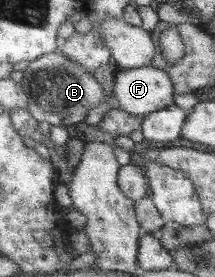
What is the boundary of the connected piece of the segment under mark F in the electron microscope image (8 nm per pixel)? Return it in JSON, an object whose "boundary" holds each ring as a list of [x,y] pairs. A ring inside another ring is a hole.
{"boundary":[[[150,65],[141,68],[125,69],[125,71],[118,73],[114,77],[112,83],[112,95],[107,98],[107,107],[121,109],[137,116],[146,116],[156,110],[174,105],[174,84],[172,77],[165,68],[159,69]]]}

